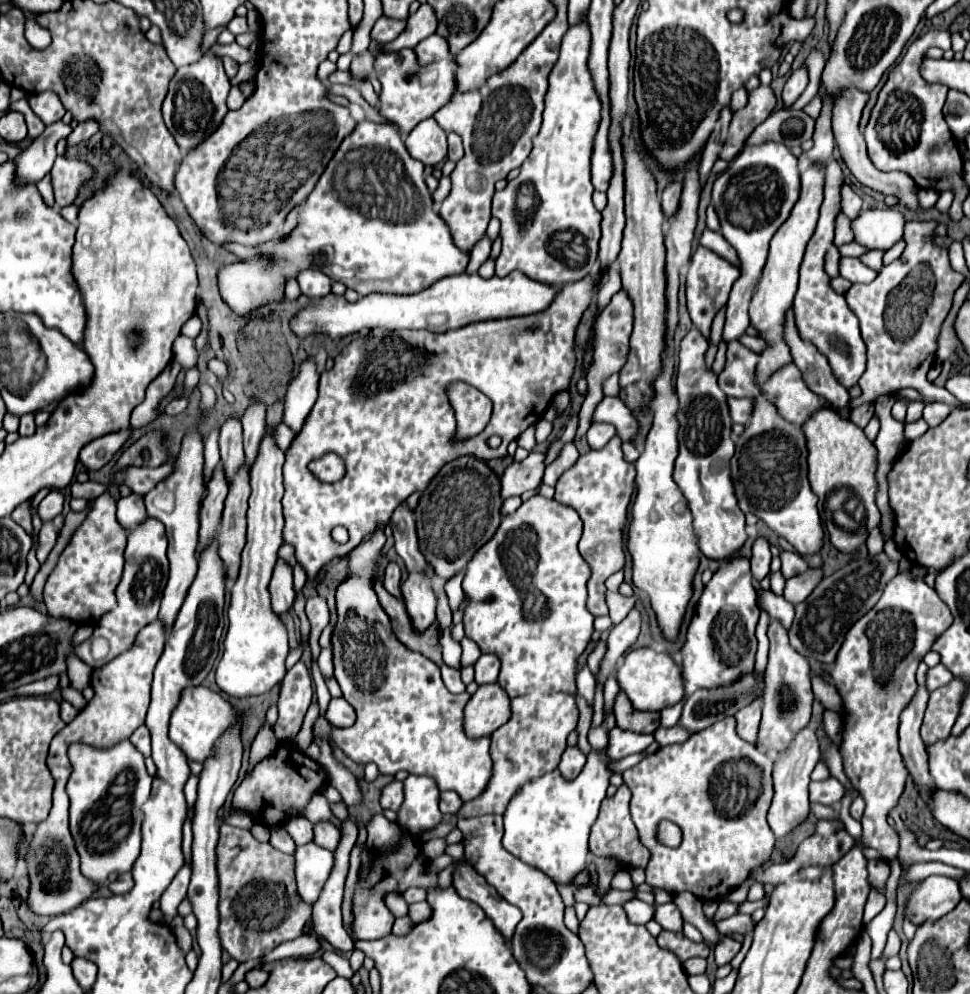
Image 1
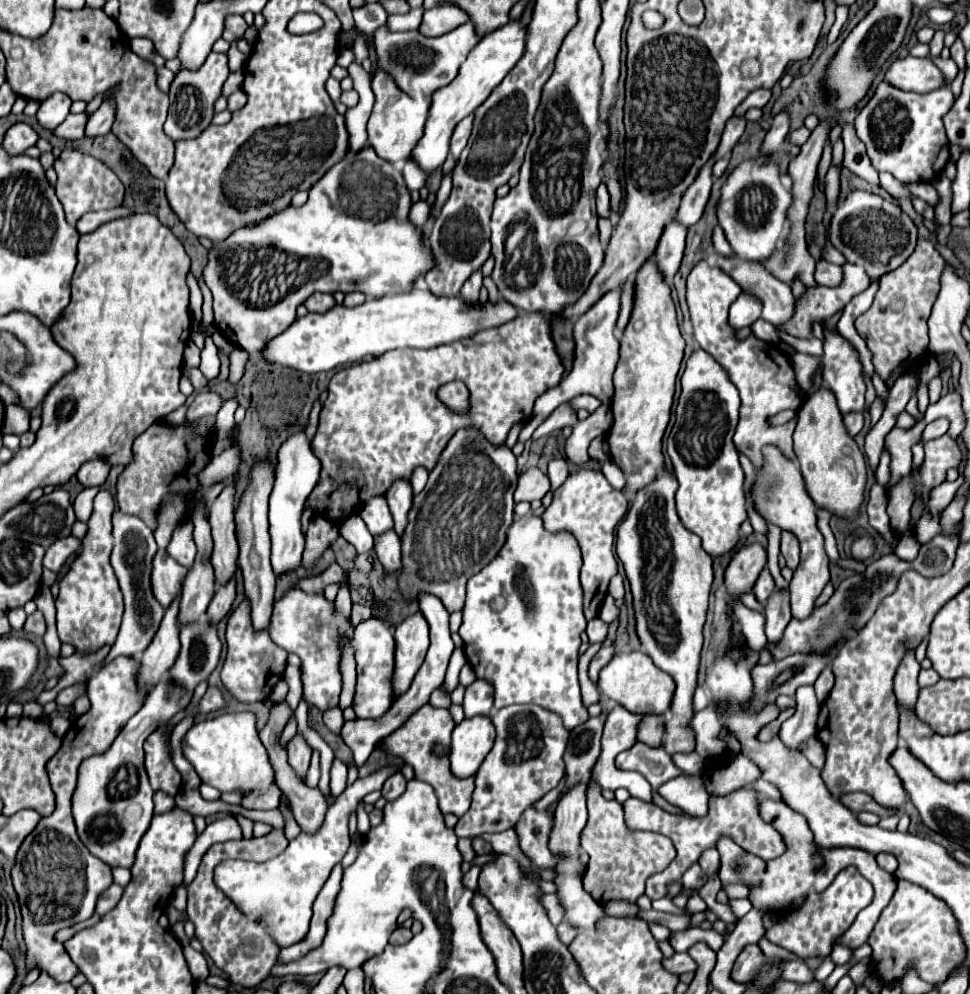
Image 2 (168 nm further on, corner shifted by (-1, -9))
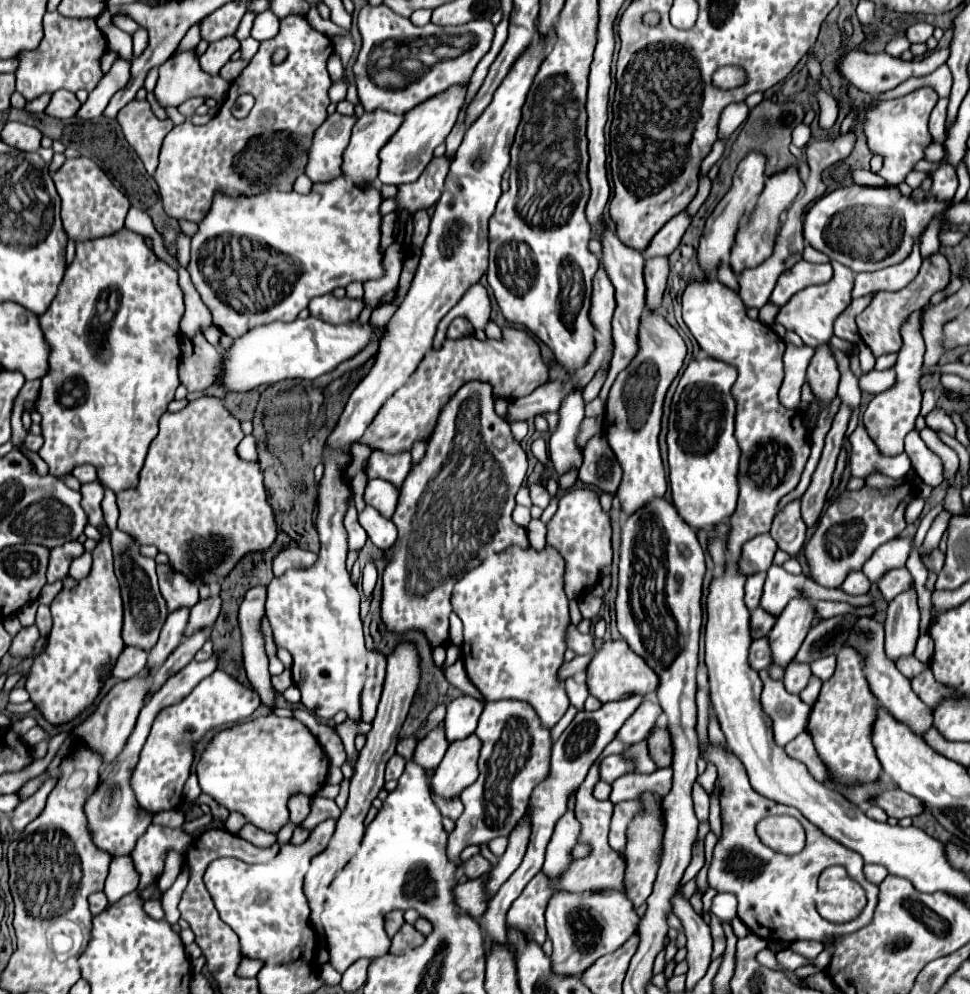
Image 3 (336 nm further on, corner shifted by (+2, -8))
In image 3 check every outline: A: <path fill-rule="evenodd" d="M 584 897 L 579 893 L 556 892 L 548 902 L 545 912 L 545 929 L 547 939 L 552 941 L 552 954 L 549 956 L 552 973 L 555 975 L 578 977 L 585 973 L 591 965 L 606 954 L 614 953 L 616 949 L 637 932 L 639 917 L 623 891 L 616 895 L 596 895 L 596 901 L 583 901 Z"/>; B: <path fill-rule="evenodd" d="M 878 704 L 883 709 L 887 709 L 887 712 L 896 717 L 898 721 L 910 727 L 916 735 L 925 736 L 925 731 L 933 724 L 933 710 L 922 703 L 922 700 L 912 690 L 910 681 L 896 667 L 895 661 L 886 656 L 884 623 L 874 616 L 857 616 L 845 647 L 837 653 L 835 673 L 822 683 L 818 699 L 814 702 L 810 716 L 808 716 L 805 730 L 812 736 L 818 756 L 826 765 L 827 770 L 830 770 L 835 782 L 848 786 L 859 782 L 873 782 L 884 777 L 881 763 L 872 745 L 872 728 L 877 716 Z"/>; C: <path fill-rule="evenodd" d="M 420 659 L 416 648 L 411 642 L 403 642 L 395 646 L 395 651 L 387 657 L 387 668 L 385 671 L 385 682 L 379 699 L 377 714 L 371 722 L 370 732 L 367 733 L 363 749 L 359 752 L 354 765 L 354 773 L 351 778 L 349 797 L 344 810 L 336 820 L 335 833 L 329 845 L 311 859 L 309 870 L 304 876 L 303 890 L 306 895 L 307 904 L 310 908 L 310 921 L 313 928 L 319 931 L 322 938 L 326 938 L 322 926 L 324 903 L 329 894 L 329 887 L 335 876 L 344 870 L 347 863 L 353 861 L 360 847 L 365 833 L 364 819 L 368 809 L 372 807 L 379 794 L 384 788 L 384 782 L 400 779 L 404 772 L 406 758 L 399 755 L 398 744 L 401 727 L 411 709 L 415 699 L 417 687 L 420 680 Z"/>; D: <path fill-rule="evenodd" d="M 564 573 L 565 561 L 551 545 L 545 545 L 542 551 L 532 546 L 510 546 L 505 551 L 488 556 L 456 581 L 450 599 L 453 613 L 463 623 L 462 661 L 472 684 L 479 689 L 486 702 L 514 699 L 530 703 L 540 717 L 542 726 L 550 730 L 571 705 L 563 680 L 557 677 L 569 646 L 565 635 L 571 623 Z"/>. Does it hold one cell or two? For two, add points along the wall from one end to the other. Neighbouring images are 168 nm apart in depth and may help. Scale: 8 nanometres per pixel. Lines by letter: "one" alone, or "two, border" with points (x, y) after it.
A: one
B: two, border (845, 646), (855, 648), (861, 655), (864, 677), (869, 689), (879, 703)
C: two, border (397, 751), (385, 763), (385, 780)
D: one

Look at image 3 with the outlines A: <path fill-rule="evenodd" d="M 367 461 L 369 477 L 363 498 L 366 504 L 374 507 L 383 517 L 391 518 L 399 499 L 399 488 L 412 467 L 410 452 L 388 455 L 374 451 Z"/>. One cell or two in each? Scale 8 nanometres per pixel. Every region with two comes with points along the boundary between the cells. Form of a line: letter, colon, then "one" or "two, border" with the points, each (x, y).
A: two, border (369, 479), (382, 478), (398, 488)

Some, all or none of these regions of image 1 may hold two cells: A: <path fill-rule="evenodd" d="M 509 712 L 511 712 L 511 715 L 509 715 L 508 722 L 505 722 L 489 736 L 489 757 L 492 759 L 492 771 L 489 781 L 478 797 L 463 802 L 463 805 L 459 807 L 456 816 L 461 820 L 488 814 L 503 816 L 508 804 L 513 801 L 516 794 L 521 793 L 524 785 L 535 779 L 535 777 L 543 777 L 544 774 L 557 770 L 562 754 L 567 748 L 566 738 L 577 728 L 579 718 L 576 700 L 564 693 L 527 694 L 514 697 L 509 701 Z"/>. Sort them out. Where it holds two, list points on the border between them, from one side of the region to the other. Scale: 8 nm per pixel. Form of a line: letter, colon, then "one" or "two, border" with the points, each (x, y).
A: one

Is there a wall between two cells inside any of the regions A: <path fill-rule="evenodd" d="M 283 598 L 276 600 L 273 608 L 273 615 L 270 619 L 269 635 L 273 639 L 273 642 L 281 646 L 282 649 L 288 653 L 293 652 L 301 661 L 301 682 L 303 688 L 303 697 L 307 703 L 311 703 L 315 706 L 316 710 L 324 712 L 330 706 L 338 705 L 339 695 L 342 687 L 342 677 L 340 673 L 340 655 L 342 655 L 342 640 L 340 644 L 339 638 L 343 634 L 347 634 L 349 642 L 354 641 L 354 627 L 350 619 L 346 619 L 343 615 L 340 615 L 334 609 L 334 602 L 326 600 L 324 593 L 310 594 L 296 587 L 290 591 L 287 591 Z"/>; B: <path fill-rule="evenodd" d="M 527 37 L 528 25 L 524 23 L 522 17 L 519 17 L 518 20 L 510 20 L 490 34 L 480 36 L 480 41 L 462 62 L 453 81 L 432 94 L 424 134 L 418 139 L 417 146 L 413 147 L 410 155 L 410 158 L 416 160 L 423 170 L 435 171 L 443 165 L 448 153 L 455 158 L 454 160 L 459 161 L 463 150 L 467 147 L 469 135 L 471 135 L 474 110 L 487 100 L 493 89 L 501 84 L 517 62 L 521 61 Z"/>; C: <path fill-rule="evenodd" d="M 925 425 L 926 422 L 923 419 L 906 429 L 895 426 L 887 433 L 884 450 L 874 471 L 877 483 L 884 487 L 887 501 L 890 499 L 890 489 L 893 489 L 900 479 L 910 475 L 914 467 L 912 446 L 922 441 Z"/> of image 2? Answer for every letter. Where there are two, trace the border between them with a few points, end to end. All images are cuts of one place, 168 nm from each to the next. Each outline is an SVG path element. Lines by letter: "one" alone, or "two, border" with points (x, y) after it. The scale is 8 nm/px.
A: one
B: two, border (471, 115), (467, 115), (453, 129), (449, 138), (449, 152)
C: two, border (884, 450), (889, 455), (889, 479), (884, 487)

